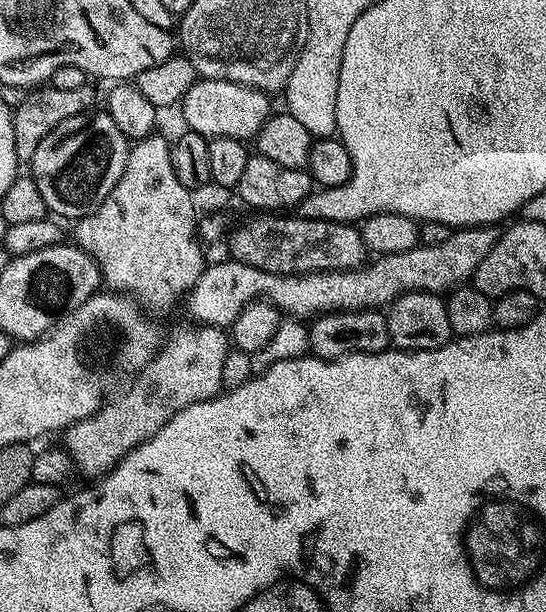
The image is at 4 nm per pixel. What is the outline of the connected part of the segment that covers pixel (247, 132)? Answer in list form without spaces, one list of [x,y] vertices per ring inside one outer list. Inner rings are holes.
[[[195,79],[194,85],[184,94],[180,105],[182,116],[186,119],[185,127],[189,131],[207,138],[227,136],[243,142],[250,142],[257,137],[264,122],[272,115],[271,97],[267,93],[227,80]]]

